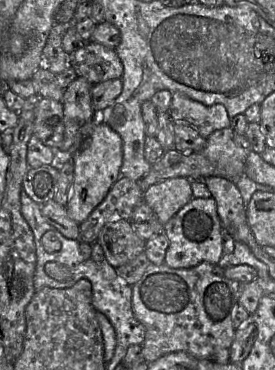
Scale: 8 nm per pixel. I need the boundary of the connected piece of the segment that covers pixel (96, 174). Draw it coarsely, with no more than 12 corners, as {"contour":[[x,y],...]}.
{"contour":[[80,129],[68,216],[81,224],[121,177],[120,135]]}

